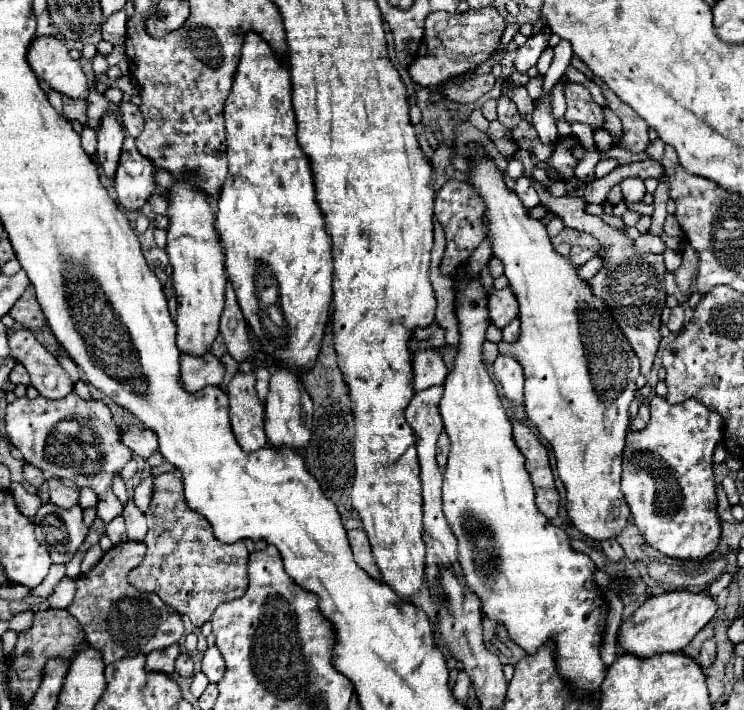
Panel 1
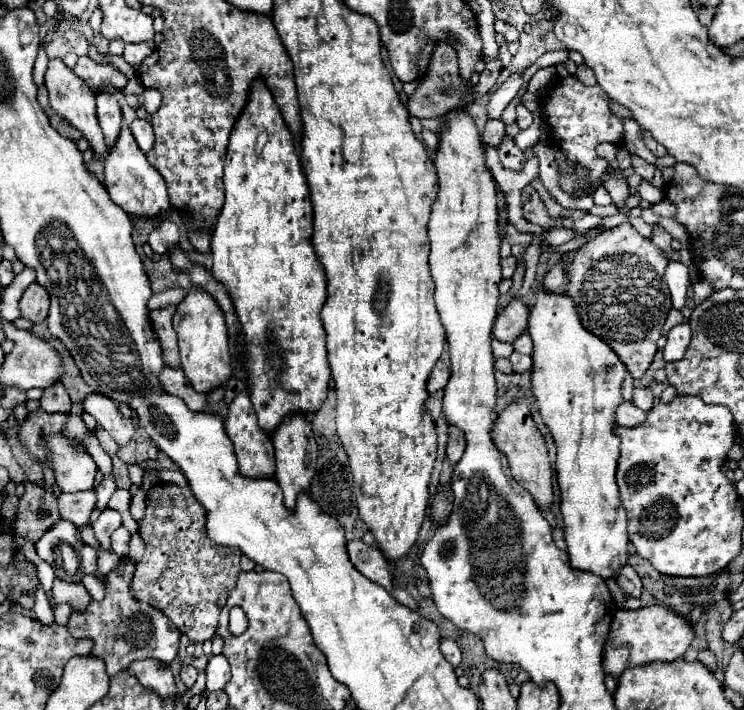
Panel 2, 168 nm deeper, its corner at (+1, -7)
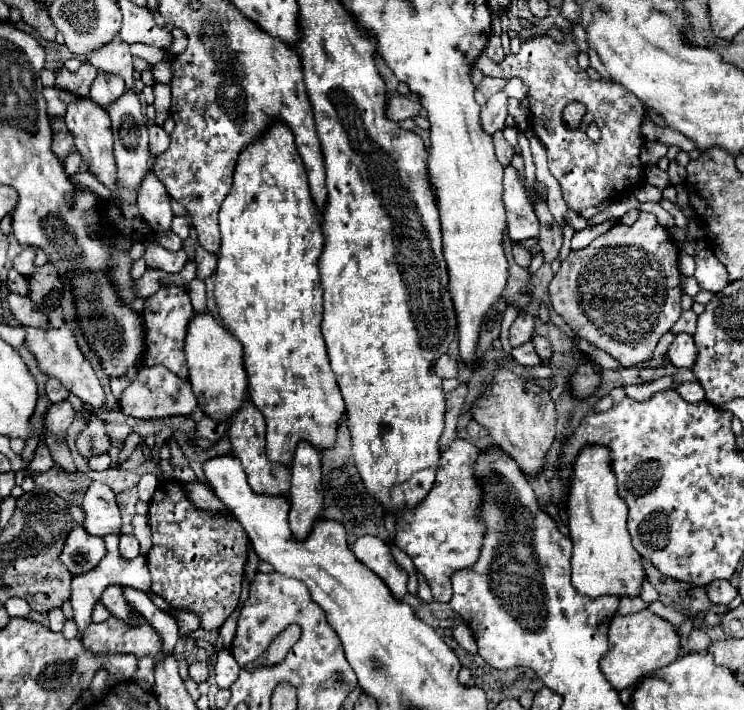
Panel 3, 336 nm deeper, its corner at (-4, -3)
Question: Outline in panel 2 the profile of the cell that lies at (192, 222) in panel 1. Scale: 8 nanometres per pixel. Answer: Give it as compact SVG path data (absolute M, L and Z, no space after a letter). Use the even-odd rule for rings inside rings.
M191 288L173 316L173 328L179 338L179 356L185 376L191 380L197 392L211 392L211 388L223 384L233 376L231 346L225 328L225 314L217 302L199 288Z

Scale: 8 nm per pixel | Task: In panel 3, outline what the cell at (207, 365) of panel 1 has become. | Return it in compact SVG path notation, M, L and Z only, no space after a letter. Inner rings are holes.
M164 366L142 368L118 400L118 408L122 414L132 416L132 418L140 418L140 420L166 418L166 416L188 416L196 406L198 406L198 402L196 402L192 388L190 388L190 382L176 378Z

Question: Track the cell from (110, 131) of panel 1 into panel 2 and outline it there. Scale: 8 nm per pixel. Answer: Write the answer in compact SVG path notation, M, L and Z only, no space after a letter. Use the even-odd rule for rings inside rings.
M109 92L97 94L97 120L105 136L105 144L111 150L115 146L115 140L119 138L121 130L121 110L117 104L117 98Z

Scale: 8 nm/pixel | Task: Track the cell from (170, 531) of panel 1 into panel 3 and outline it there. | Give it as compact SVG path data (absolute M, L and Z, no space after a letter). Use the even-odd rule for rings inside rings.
M176 480L160 482L150 500L148 520L154 542L148 552L152 592L174 608L198 614L204 630L218 630L240 600L248 548L244 528L240 528L240 522L232 516L194 508Z

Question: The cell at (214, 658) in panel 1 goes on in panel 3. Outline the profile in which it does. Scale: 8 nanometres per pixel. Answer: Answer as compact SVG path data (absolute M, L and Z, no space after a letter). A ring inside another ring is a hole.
M222 650L218 654L218 662L214 666L214 680L216 680L218 688L230 688L236 682L238 672L240 672L240 666L236 664L230 650Z

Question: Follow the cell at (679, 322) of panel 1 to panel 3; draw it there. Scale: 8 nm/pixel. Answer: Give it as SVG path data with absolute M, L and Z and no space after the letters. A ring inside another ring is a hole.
M676 334L674 342L668 348L668 356L670 356L670 362L676 368L688 368L688 370L692 370L692 366L696 362L696 356L698 356L694 338L690 334Z

